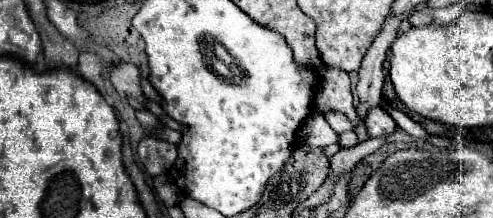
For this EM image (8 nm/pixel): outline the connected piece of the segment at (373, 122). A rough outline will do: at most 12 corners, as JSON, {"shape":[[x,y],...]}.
{"shape":[[382,108],[366,116],[370,136],[388,136],[396,130],[392,116]]}

